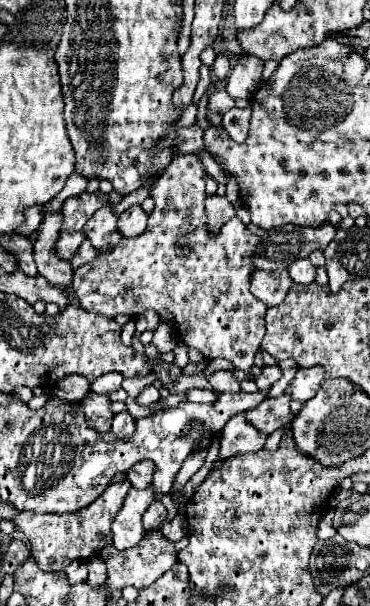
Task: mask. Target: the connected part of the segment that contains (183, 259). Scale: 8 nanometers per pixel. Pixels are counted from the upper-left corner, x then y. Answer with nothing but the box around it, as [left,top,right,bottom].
[72,154,268,374]

